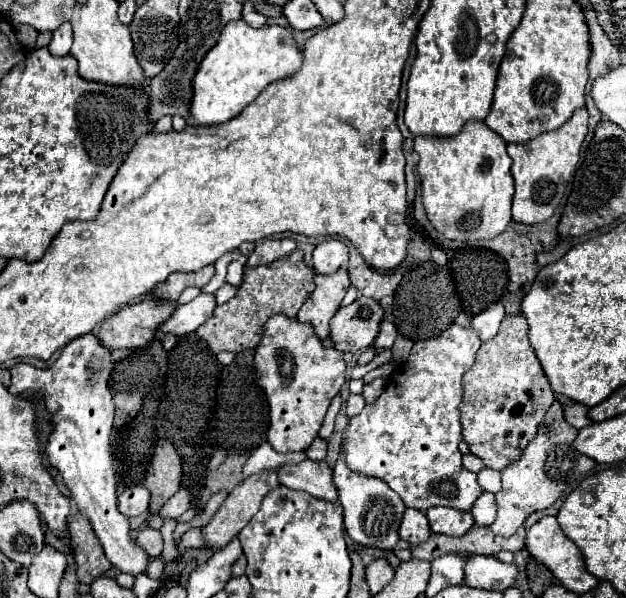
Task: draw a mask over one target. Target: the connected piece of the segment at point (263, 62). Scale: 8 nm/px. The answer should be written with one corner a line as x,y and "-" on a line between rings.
243,19
229,21
219,35
213,49
207,51
193,77
193,97
189,105
191,125
221,125
235,119
247,105
251,105
261,91
289,77
301,67
301,51
293,41
291,29
279,25
263,25
259,29
247,25

